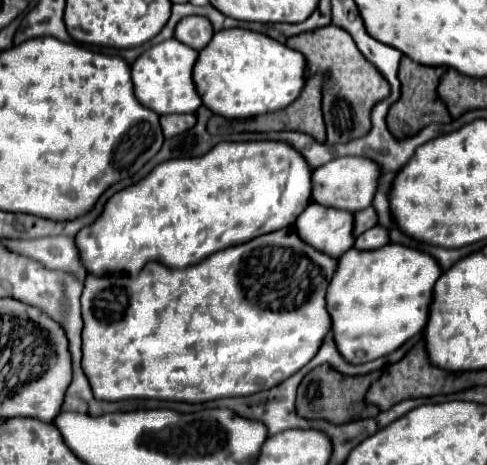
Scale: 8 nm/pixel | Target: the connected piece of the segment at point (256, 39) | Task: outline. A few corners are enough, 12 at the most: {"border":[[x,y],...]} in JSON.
{"border":[[248,29],[200,51],[202,103],[228,119],[286,109],[306,57]]}

